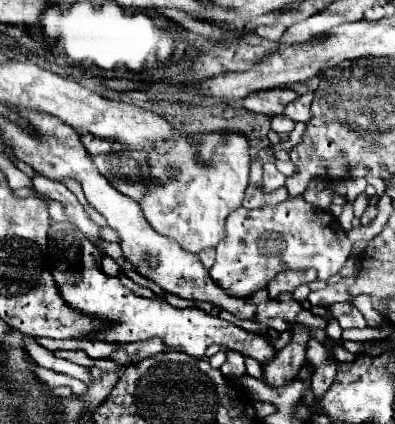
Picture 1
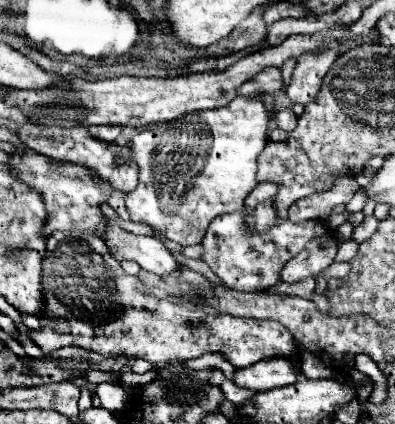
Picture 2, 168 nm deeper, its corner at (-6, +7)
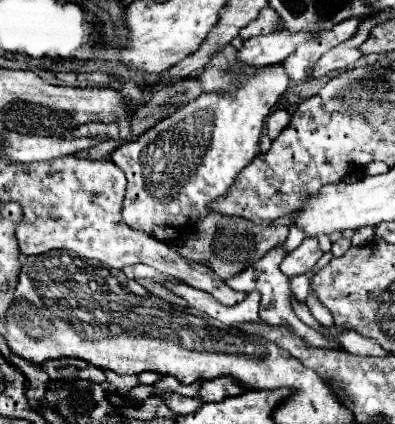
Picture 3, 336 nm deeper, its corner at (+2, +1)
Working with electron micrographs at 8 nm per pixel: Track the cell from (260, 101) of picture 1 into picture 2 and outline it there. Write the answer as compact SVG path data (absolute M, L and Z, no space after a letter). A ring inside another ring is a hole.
M264 68L254 78L246 80L238 88L238 94L242 94L242 96L252 96L256 92L272 94L272 92L276 92L280 88L282 88L282 74L280 74L280 70L278 68Z

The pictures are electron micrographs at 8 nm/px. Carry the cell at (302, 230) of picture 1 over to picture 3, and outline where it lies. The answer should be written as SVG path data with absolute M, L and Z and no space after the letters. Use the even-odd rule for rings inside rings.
M276 246L276 250L264 254L264 258L260 258L258 262L254 262L252 266L244 268L244 272L236 274L234 278L228 278L224 280L232 290L238 290L238 292L254 292L258 290L262 294L262 300L260 300L260 318L268 324L274 324L274 326L286 326L290 328L294 334L298 334L300 338L304 338L310 346L330 346L330 348L338 348L338 342L330 340L330 338L324 338L322 334L314 332L312 328L308 328L296 314L294 314L294 308L292 308L292 288L290 288L290 278L284 276L280 272L280 262L284 260L288 252L284 250L284 246Z

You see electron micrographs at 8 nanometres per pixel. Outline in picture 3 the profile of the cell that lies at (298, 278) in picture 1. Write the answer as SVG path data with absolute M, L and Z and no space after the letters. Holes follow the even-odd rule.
M304 238L304 242L286 254L286 258L282 260L280 264L280 270L288 276L288 278L294 278L294 276L300 276L300 274L306 274L314 268L314 264L322 258L322 250L318 246L318 240L316 238Z

